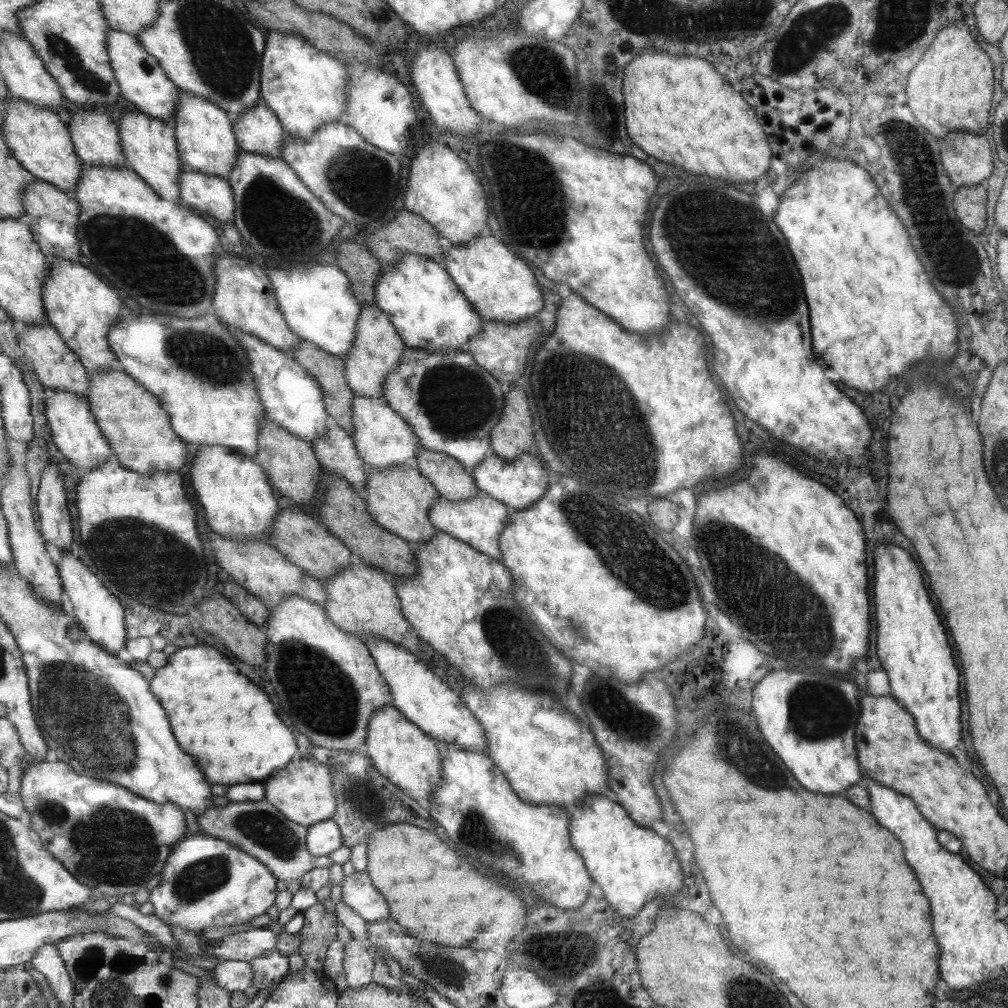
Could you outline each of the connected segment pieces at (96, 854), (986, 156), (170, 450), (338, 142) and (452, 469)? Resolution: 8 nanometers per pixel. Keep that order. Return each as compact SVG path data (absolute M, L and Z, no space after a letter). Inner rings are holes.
M56 759L34 762L23 772L20 797L27 810L27 821L45 848L65 868L77 876L81 884L101 896L134 896L157 874L162 875L172 854L171 844L188 835L185 811L174 802L157 804L113 781L83 776L70 764Z
M959 130L941 139L941 164L955 187L982 184L991 175L993 162L983 135Z
M120 367L91 375L89 380L91 380L91 391L88 399L92 413L97 417L97 424L103 436L109 440L112 450L116 452L125 468L141 474L153 474L154 472L179 472L183 470L183 464L187 466L189 454L191 454L189 443L181 439L173 430L170 414L164 410L157 396L140 386L133 376L121 370Z
M343 121L328 122L309 140L299 136L289 136L282 154L283 159L298 172L298 176L305 181L311 192L318 196L331 212L345 219L350 227L352 224L361 226L374 220L379 221L379 218L387 214L387 210L395 204L397 196L401 194L401 180L403 180L401 162L393 156L393 153L385 152L376 145L369 144L369 141L366 141L356 128Z
M422 447L414 461L417 468L440 490L446 500L467 501L477 497L480 488L472 473L453 456Z

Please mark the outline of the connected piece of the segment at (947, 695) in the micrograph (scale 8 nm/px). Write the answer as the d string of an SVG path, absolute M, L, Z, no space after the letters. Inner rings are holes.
M879 544L874 551L873 606L875 606L876 654L881 668L888 676L890 696L903 706L917 722L917 732L949 754L957 742L961 740L961 724L959 724L959 674L951 654L951 646L947 642L945 628L939 626L939 618L933 610L933 604L927 596L927 590L921 580L921 572L917 564L905 554L903 548L891 544Z

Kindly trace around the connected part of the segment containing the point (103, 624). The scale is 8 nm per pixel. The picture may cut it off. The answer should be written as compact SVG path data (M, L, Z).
M71 551L64 553L57 552L56 561L60 568L60 575L64 584L64 592L70 598L74 608L74 614L81 626L85 630L85 634L101 645L103 650L107 650L109 654L118 656L119 650L126 647L127 629L126 629L126 610L123 604L119 602L117 596L113 596L101 582L99 576L95 576L89 566L85 566L85 562L81 562L77 555Z

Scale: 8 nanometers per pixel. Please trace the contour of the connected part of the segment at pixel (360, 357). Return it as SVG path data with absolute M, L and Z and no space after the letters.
M377 304L364 306L358 322L356 346L348 353L345 362L345 376L349 387L357 397L384 399L383 384L391 377L393 371L399 369L399 363L406 357L408 349L409 346L404 343L396 325L381 307Z

